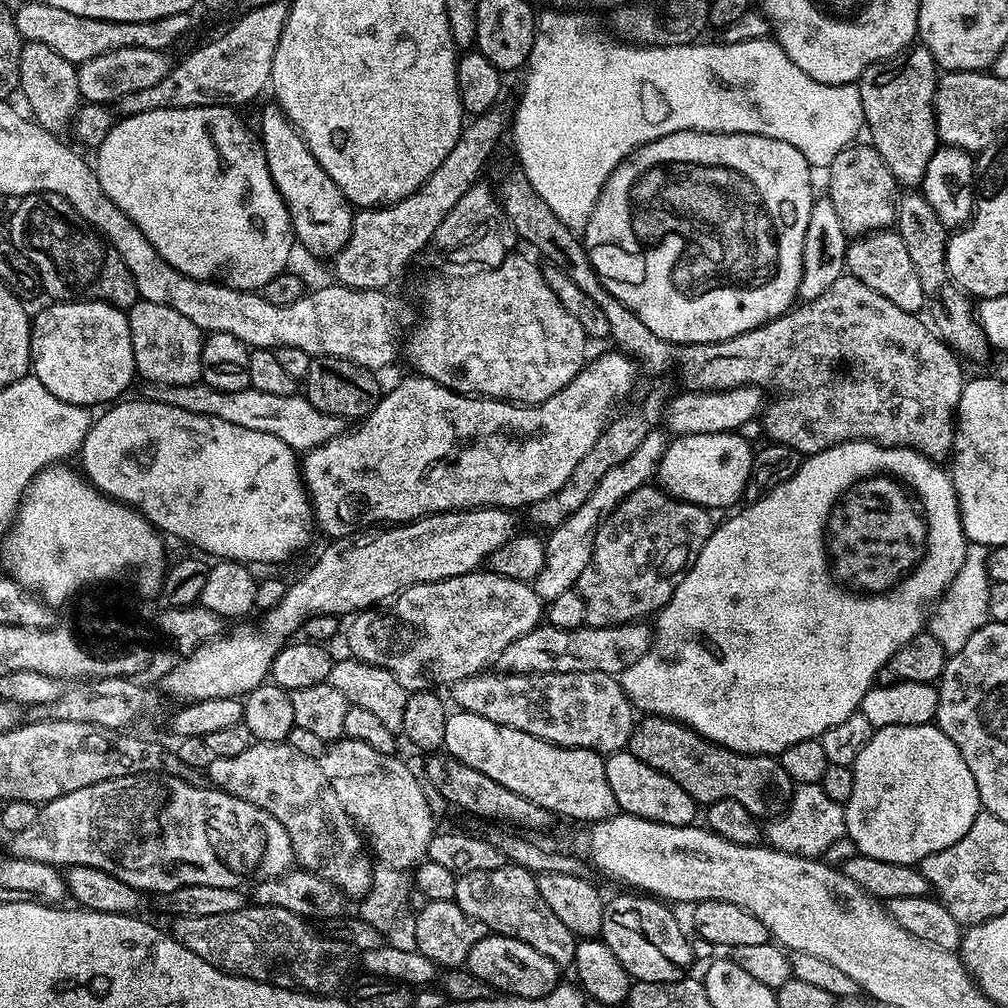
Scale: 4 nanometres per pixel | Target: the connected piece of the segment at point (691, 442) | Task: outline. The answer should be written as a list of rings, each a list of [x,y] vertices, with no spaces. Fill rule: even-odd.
[[[736,432],[676,436],[660,459],[658,484],[677,500],[697,504],[699,508],[728,508],[743,497],[753,455],[753,445],[748,445]]]

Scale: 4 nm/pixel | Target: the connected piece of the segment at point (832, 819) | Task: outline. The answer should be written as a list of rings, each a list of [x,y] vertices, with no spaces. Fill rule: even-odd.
[[[819,784],[795,785],[787,807],[766,824],[767,843],[777,852],[789,852],[795,856],[823,857],[827,848],[834,847],[840,839],[843,841],[845,836],[844,806],[838,802],[830,802]]]

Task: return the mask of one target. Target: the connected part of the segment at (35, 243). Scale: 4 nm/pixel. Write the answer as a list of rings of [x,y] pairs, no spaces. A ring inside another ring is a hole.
[[[31,192],[28,196],[19,197],[16,209],[8,220],[8,236],[13,249],[19,252],[40,276],[40,287],[46,293],[52,295],[56,302],[66,300],[102,300],[105,304],[113,304],[121,310],[127,310],[136,303],[138,297],[134,278],[122,262],[118,250],[110,241],[105,240],[95,228],[85,222],[80,215],[66,202],[64,196],[53,192]]]

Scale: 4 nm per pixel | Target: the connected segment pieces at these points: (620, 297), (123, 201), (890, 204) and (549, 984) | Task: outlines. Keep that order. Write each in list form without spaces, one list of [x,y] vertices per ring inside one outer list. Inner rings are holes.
[[[678,130],[674,134],[666,134],[654,142],[644,144],[641,148],[634,149],[634,151],[612,171],[608,181],[600,187],[596,205],[590,214],[590,218],[586,222],[586,226],[582,230],[584,249],[588,251],[590,262],[594,266],[596,275],[600,277],[604,289],[606,289],[615,300],[626,305],[631,312],[638,314],[638,318],[642,318],[642,322],[646,322],[646,326],[650,326],[650,330],[655,336],[659,336],[671,344],[713,344],[714,342],[729,340],[738,334],[746,334],[750,330],[754,330],[763,324],[769,324],[770,321],[776,320],[779,316],[783,316],[785,312],[789,311],[792,304],[790,300],[792,298],[793,300],[795,299],[801,282],[802,242],[806,238],[806,222],[810,222],[810,210],[812,209],[812,202],[814,199],[814,193],[812,193],[812,175],[814,175],[813,169],[806,162],[802,150],[794,150],[794,148],[790,146],[790,142],[778,142],[778,138],[766,138],[758,134]]]
[[[218,104],[202,105],[197,108],[156,109],[117,119],[112,125],[110,134],[106,134],[100,147],[95,149],[94,167],[98,182],[102,182],[102,190],[106,190],[106,198],[110,198],[110,202],[114,202],[114,206],[118,206],[118,210],[122,210],[122,214],[126,214],[130,222],[134,222],[134,226],[138,226],[138,230],[146,234],[154,250],[158,250],[158,254],[162,254],[162,258],[166,258],[166,262],[170,262],[174,270],[195,280],[210,280],[224,284],[227,288],[237,288],[240,292],[255,292],[263,290],[266,282],[270,282],[270,278],[274,278],[289,267],[288,259],[292,256],[292,244],[294,248],[294,233],[290,214],[286,210],[286,202],[276,189],[274,178],[270,176],[270,170],[266,166],[266,154],[257,133],[253,129],[251,132],[244,125],[243,118],[236,112],[239,111]]]
[[[860,142],[839,152],[826,169],[826,195],[834,202],[834,211],[842,221],[842,230],[850,238],[866,236],[870,232],[882,232],[891,229],[896,223],[897,182],[876,149],[867,143],[858,143]]]
[[[489,934],[474,942],[474,950],[470,950],[466,965],[474,978],[482,978],[497,993],[505,996],[521,996],[522,998],[546,998],[561,983],[561,965],[555,964],[546,954],[534,950],[534,946],[526,946],[518,938]]]

